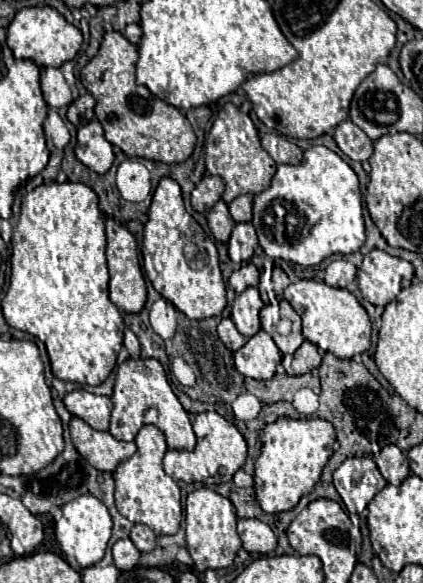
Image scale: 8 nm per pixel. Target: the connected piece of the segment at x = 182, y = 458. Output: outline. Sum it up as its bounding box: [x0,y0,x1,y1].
[164,411,246,487]

